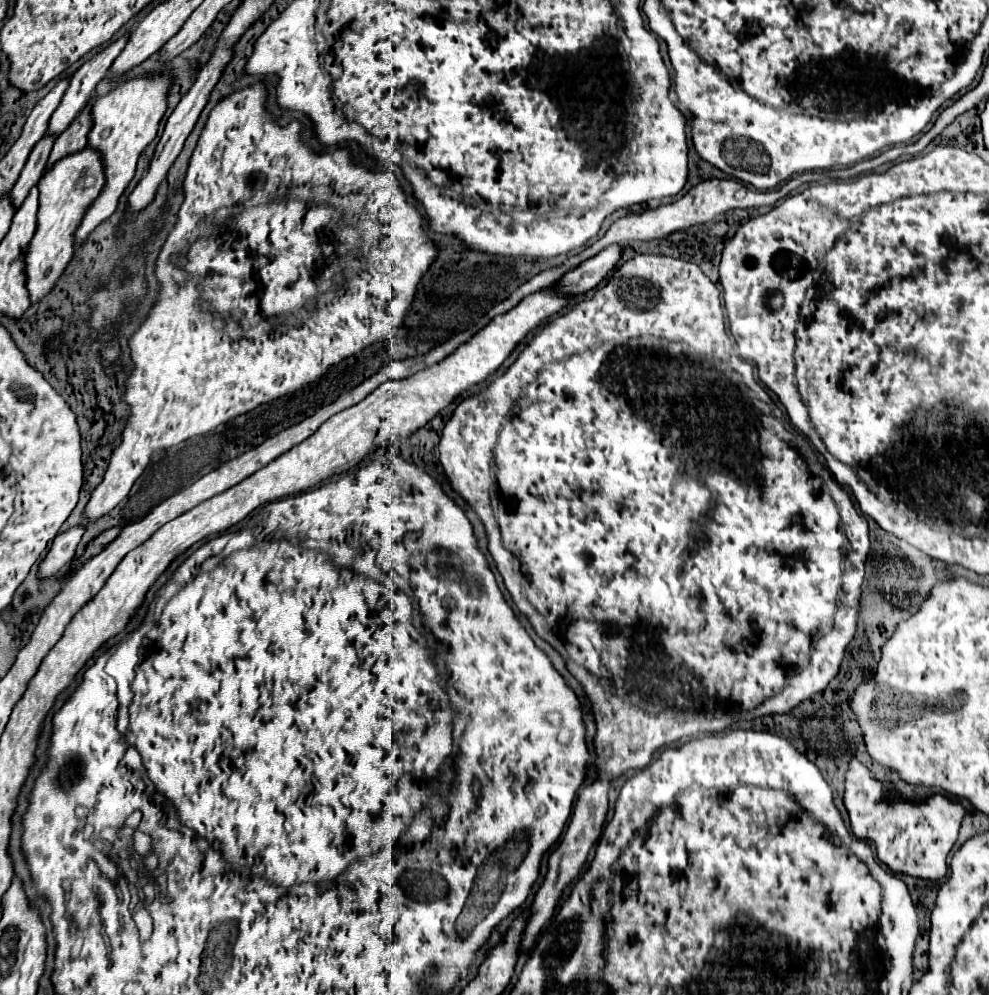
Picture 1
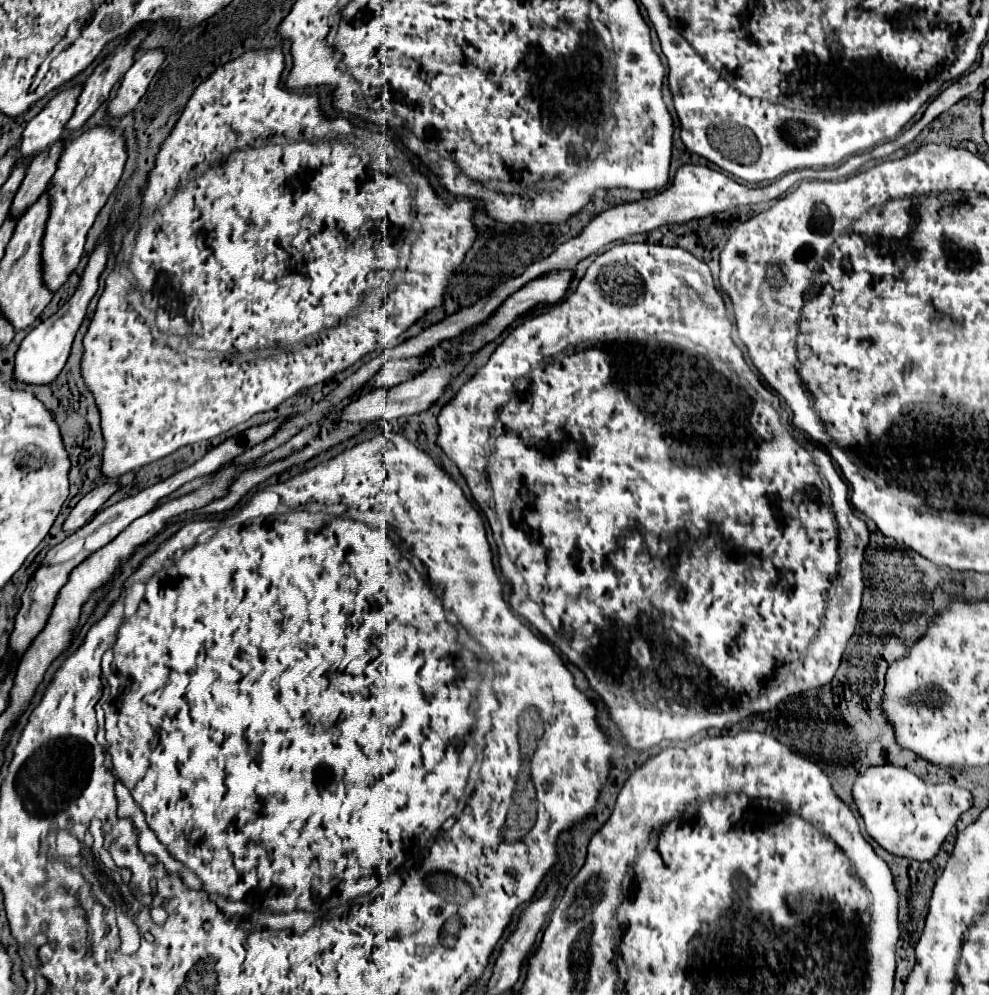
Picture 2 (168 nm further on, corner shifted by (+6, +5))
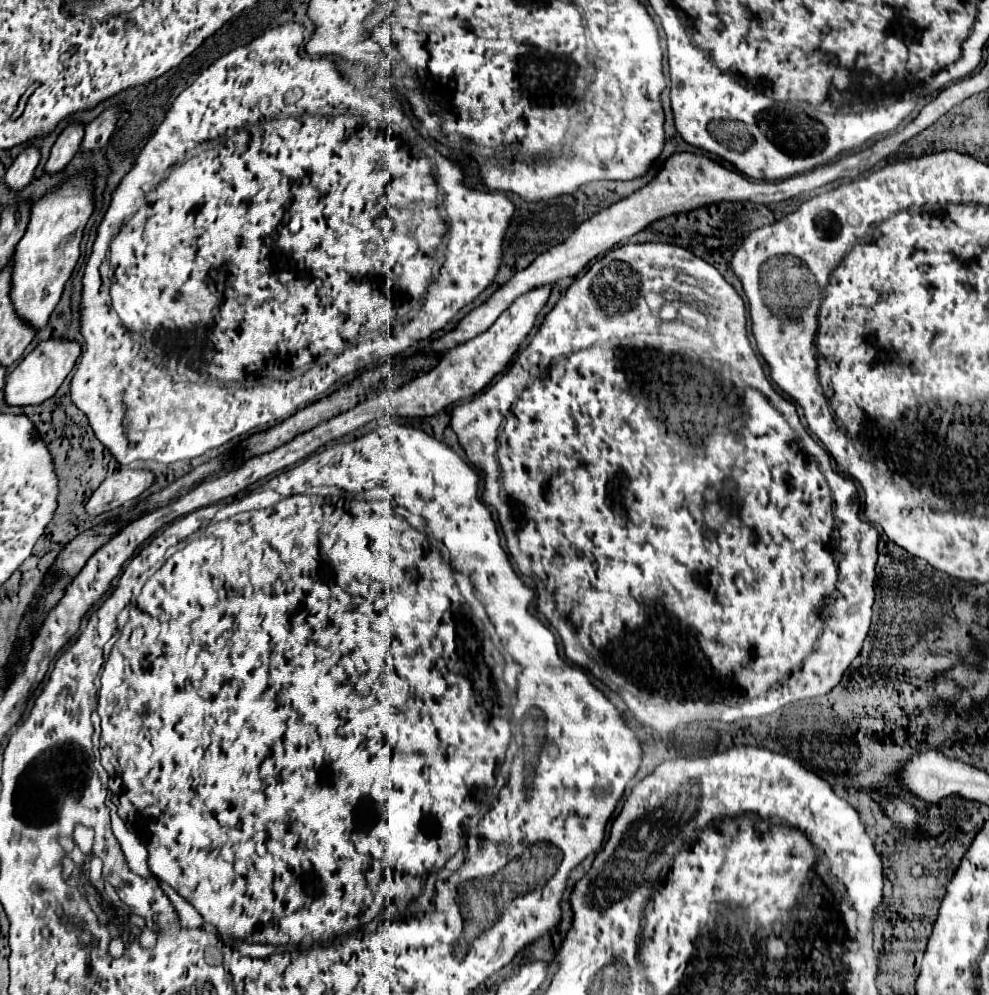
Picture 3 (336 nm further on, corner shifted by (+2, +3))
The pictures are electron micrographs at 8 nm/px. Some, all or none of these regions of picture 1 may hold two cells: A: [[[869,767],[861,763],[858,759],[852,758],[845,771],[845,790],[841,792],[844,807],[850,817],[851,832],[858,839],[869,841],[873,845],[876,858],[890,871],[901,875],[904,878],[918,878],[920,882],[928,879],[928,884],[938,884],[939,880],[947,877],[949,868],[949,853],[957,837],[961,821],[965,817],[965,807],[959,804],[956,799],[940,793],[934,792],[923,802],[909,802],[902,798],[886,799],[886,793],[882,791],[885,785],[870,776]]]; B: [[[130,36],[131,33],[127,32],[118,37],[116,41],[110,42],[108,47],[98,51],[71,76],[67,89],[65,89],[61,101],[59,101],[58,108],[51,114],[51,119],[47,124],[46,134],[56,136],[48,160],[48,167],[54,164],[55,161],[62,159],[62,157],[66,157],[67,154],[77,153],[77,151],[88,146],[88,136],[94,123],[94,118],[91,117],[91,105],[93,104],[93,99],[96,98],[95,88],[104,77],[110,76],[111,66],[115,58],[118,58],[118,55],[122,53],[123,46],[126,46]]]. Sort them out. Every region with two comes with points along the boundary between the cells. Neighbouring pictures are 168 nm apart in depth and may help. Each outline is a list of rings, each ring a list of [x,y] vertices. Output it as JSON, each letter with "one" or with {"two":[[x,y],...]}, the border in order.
{"A":"one","B":{"two":[[92,100],[73,119],[56,136]]}}

